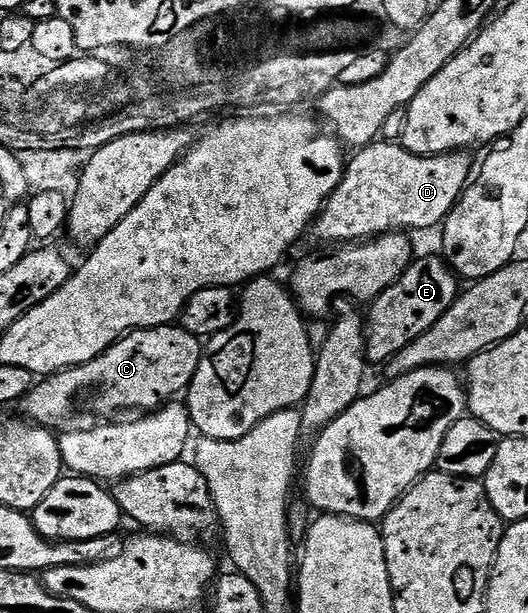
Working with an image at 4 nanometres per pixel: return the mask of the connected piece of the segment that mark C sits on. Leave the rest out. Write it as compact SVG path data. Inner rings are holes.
M164 324L158 328L138 328L116 340L99 358L38 379L19 408L34 425L58 433L95 428L99 418L116 417L116 412L128 408L134 408L137 414L148 414L188 389L195 370L199 370L202 351L202 341L183 327Z

